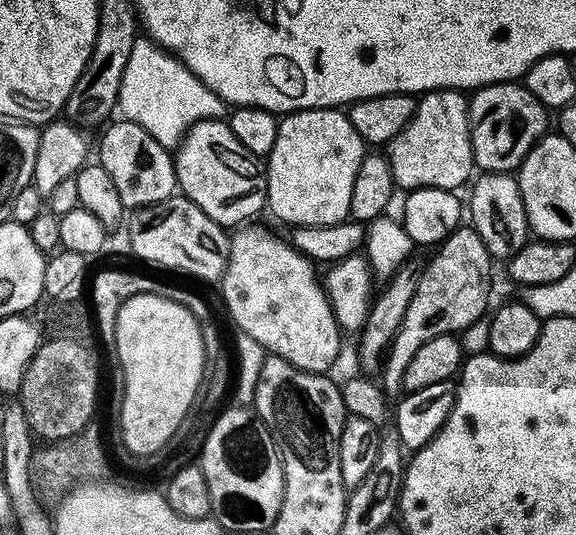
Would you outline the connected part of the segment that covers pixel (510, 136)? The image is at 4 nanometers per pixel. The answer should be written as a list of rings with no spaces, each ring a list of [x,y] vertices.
[[[502,81],[470,94],[467,107],[476,166],[484,173],[514,174],[529,151],[548,132],[549,111],[522,83]]]

